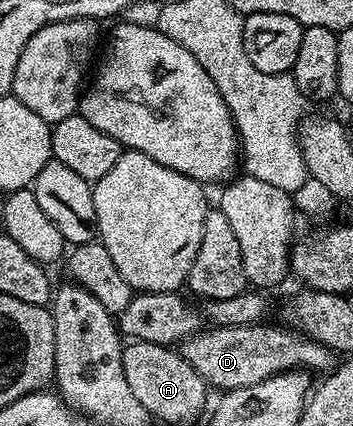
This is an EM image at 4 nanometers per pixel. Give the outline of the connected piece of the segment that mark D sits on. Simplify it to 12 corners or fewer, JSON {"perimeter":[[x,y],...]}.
{"perimeter":[[270,322],[214,326],[180,351],[211,389],[326,374],[336,353]]}

